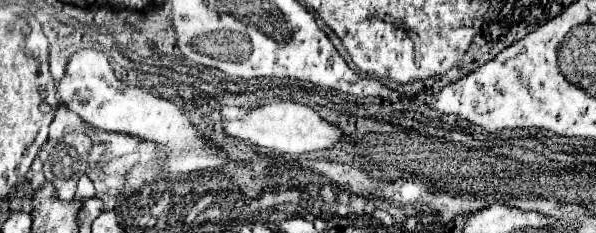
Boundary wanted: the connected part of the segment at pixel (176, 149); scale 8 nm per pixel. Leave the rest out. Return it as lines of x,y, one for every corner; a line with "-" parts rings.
81,48
77,50
67,64
63,78
59,80
59,98
61,102
81,116
83,122
91,124
93,128
103,128
109,132
123,132
139,138
153,140
163,146
163,170
165,172
181,172
189,174
195,170
217,170
231,162
231,158
219,156
207,140
199,136
199,130
189,122
179,106
169,102
167,98
159,98
157,94
131,88
125,82
117,80
113,68
109,66
109,58
105,52
95,48

